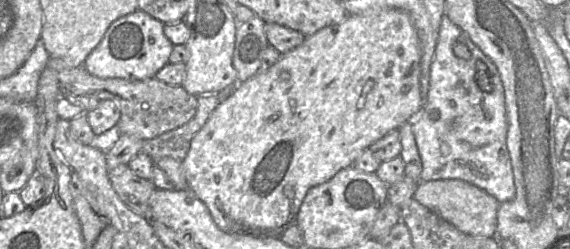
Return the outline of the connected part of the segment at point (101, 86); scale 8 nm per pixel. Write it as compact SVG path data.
M49 57L47 66L56 73L60 87L62 87L67 95L74 94L77 96L93 96L98 100L113 101L121 113L120 119L116 125L121 135L135 136L144 141L150 140L185 125L196 114L198 104L197 96L188 93L181 85L169 85L155 77L144 80L97 78L90 75L83 66L71 67L62 59L54 57Z

